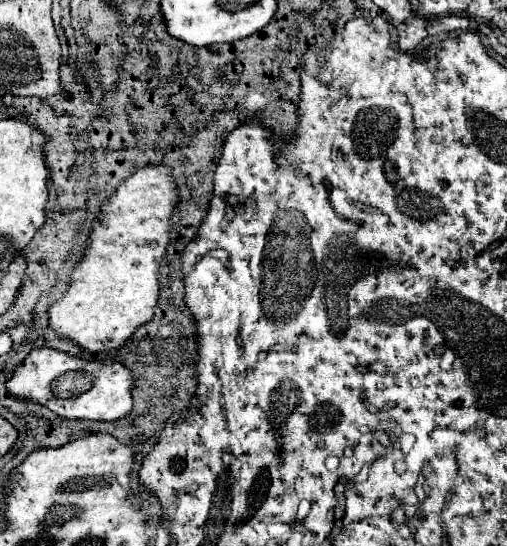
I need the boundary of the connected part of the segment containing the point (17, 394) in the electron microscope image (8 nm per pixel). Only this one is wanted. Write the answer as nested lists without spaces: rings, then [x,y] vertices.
[[[32,348],[22,364],[16,366],[12,376],[6,380],[6,390],[12,398],[42,404],[60,418],[100,422],[124,418],[132,410],[130,386],[130,370],[118,362],[88,362],[52,348]]]

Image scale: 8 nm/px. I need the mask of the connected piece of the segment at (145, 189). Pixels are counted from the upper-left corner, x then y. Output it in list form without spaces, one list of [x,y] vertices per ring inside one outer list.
[[[146,166],[126,178],[118,190],[100,206],[98,216],[88,228],[90,236],[82,260],[70,272],[62,298],[58,298],[48,308],[48,326],[60,338],[72,340],[92,354],[110,352],[120,348],[138,326],[144,326],[146,320],[150,320],[150,314],[154,314],[154,306],[158,302],[158,264],[162,262],[170,240],[168,220],[174,212],[174,204],[178,202],[172,184],[174,178],[170,176],[168,166]]]

